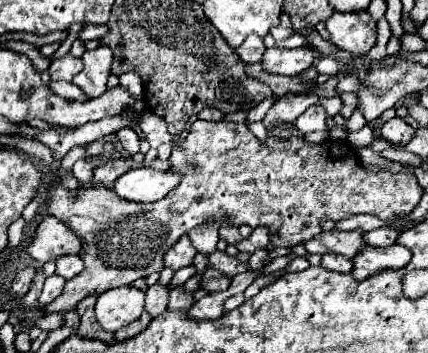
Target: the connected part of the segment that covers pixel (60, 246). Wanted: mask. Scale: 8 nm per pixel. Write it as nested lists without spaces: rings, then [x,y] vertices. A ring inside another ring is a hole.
[[[45,216],[35,230],[33,242],[27,246],[27,252],[33,260],[45,264],[63,254],[79,254],[81,240],[77,234],[57,218]]]

